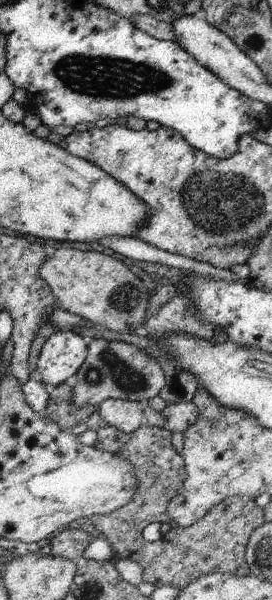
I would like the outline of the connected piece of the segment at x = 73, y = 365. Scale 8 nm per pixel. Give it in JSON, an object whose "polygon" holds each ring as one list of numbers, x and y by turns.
{"polygon":[[54,332,42,346,35,376,49,388,70,382,87,354,87,339,73,332]]}

